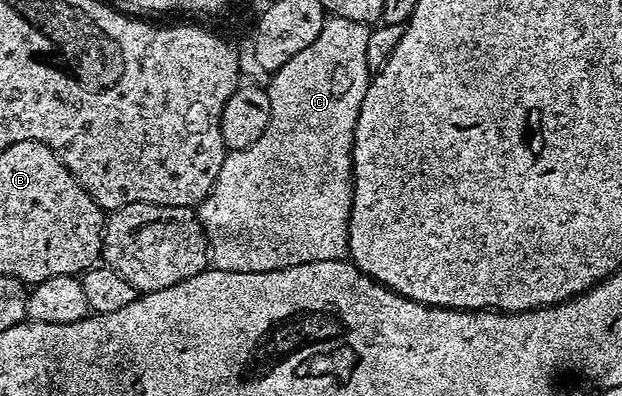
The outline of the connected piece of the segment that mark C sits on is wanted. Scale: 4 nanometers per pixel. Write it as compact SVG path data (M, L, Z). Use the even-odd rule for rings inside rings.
M325 20L322 31L310 47L298 51L290 63L284 63L280 69L271 74L267 82L270 99L270 123L266 123L266 131L250 147L234 149L224 154L222 171L218 171L218 179L214 187L206 195L206 199L198 206L200 222L208 240L208 256L211 268L235 273L261 273L262 271L278 271L286 267L294 267L302 263L315 261L343 261L348 257L348 224L350 223L350 207L352 206L352 148L354 147L354 127L358 123L358 111L362 111L362 99L366 99L366 87L370 80L370 70L366 61L366 43L370 40L370 29L362 21Z

